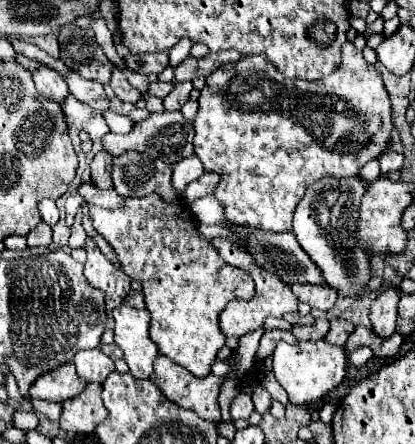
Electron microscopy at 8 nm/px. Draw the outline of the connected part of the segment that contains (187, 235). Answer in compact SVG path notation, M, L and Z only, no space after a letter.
M153 193L135 201L129 207L123 205L117 211L89 205L89 215L95 231L113 245L123 265L123 273L143 285L145 305L151 313L149 337L159 347L159 353L183 365L195 377L209 375L211 365L217 361L219 349L225 345L225 335L219 329L219 313L233 299L251 299L255 293L253 279L243 269L237 269L219 257L219 253L211 247L211 241L203 239L197 233L197 223L191 211L181 203L165 205L161 197Z

